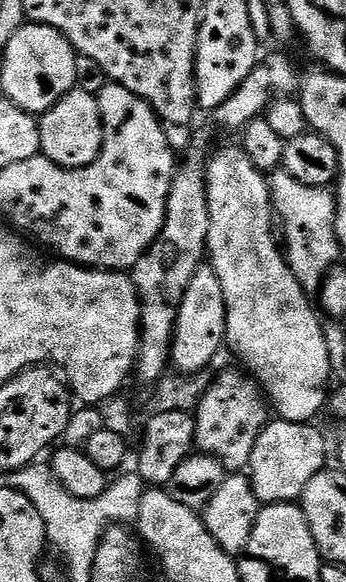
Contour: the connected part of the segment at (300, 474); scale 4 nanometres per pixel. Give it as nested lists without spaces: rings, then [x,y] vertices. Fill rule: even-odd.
[[[273,419],[262,429],[247,466],[249,482],[262,506],[296,502],[305,494],[307,483],[326,468],[325,437],[315,426],[304,421]]]

